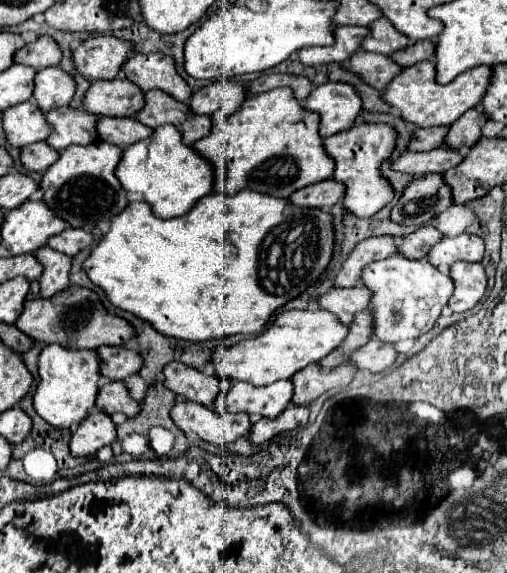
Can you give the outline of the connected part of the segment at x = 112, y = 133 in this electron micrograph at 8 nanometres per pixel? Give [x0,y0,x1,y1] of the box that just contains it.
[97,117,151,149]

